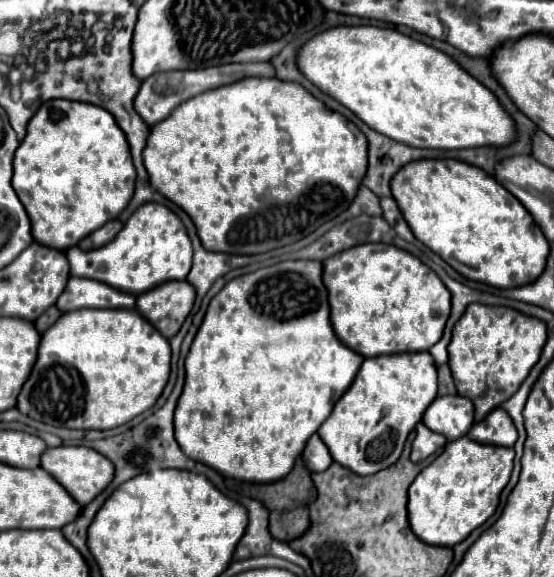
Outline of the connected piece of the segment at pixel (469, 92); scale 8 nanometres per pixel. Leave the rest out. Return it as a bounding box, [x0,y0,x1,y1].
[295,26,515,150]

